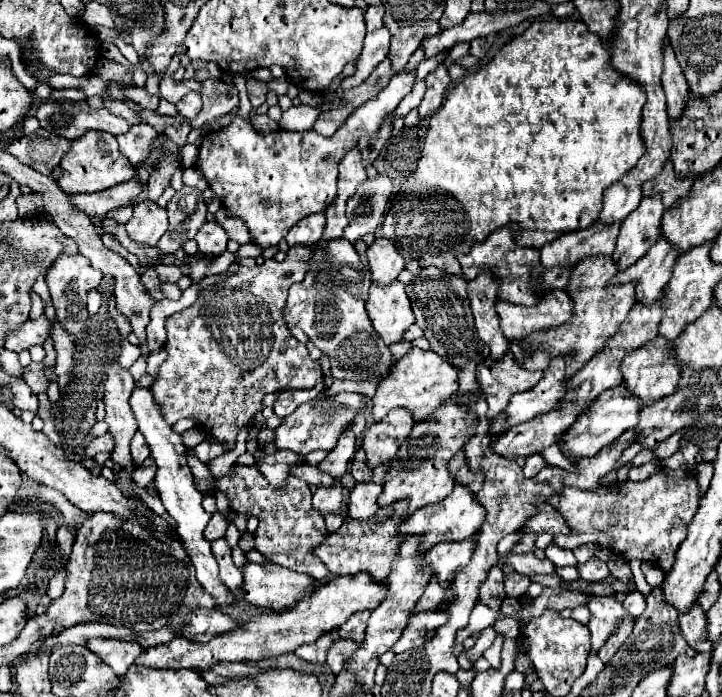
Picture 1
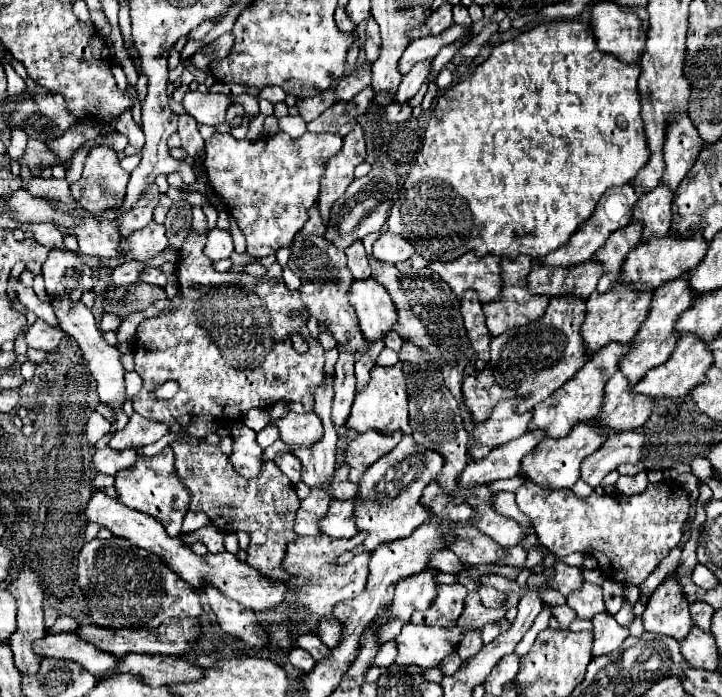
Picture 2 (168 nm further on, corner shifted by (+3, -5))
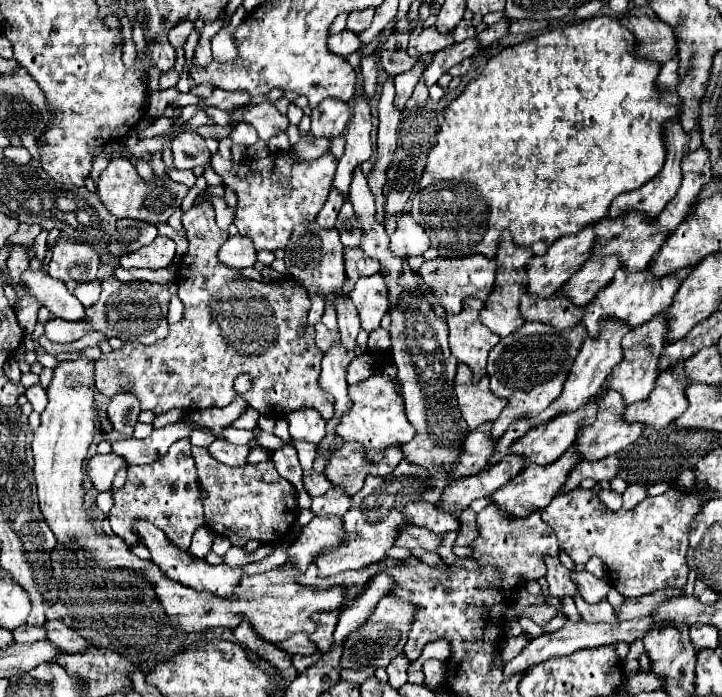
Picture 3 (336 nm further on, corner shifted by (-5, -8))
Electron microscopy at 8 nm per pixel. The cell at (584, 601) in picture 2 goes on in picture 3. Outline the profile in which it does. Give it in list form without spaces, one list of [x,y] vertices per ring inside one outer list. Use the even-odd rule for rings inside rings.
[[[573,571],[573,581],[587,603],[597,603],[605,599],[607,591],[611,589],[611,585],[605,579],[599,579],[587,571]]]

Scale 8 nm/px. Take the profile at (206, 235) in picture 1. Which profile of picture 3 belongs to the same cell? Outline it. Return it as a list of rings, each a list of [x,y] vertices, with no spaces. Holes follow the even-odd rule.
[[[235,235],[223,243],[223,247],[219,249],[219,259],[221,259],[221,263],[225,263],[233,269],[245,269],[245,267],[255,265],[257,251],[255,251],[253,243],[249,241],[249,237]]]

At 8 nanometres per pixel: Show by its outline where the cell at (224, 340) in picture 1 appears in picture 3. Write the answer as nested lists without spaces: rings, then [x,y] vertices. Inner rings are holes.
[[[207,197],[195,201],[193,207],[183,213],[181,221],[189,239],[189,251],[181,259],[179,267],[179,299],[185,307],[183,319],[175,325],[169,325],[169,335],[153,345],[129,341],[123,343],[123,347],[117,351],[103,353],[95,361],[95,389],[109,399],[117,393],[131,393],[139,399],[143,411],[153,409],[155,415],[159,415],[173,407],[185,411],[225,407],[237,397],[233,389],[235,377],[239,373],[249,373],[253,377],[253,389],[243,393],[243,399],[257,413],[281,417],[301,407],[313,407],[321,413],[323,419],[331,419],[333,397],[329,397],[329,393],[321,393],[319,387],[323,351],[315,347],[315,329],[307,323],[307,315],[311,309],[309,293],[291,279],[259,283],[253,279],[243,279],[239,271],[223,265],[217,259],[217,251],[223,245],[223,241],[227,241],[229,233],[217,227],[213,203]]]

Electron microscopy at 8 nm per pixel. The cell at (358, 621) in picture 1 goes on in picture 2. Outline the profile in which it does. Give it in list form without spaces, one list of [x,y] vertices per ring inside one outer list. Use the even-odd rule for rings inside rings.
[[[335,618],[321,620],[321,624],[319,624],[319,638],[323,640],[323,644],[327,644],[329,648],[335,648],[337,642],[341,642],[341,634],[343,634],[341,622],[337,622]]]

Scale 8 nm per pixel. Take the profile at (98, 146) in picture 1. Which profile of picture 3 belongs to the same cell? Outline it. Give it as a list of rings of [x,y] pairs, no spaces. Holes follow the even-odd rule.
[[[123,157],[113,159],[109,163],[109,167],[101,173],[99,185],[97,185],[97,195],[113,217],[117,217],[117,219],[129,217],[129,219],[137,219],[137,221],[149,221],[151,225],[167,223],[171,213],[181,207],[181,201],[187,195],[187,191],[189,191],[189,187],[179,185],[179,183],[171,181],[169,177],[165,177],[165,179],[153,177],[149,181],[141,179],[137,169],[133,167],[133,163]]]

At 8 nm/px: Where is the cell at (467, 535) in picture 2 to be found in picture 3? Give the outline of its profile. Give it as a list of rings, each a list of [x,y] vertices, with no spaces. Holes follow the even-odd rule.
[[[405,525],[405,529],[401,529],[401,537],[397,537],[397,547],[405,547],[405,549],[423,547],[427,551],[435,551],[439,543],[441,543],[441,535],[435,535],[429,529],[413,527],[413,525]]]

